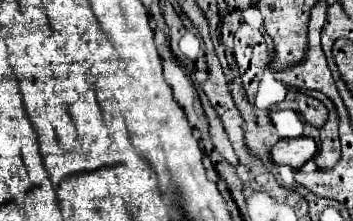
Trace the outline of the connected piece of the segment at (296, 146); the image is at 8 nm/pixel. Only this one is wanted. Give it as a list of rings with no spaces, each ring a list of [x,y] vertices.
[[[296,137],[296,139],[280,139],[272,147],[272,163],[288,165],[292,169],[300,169],[306,161],[310,161],[316,153],[316,143],[310,137]]]

